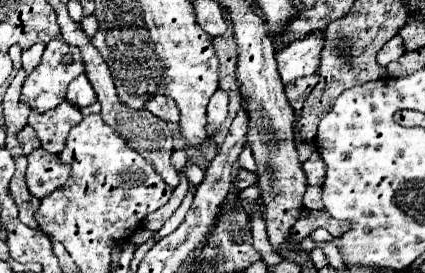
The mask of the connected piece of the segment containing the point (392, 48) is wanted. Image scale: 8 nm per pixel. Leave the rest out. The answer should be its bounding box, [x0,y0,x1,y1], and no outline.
[376,36,406,66]

